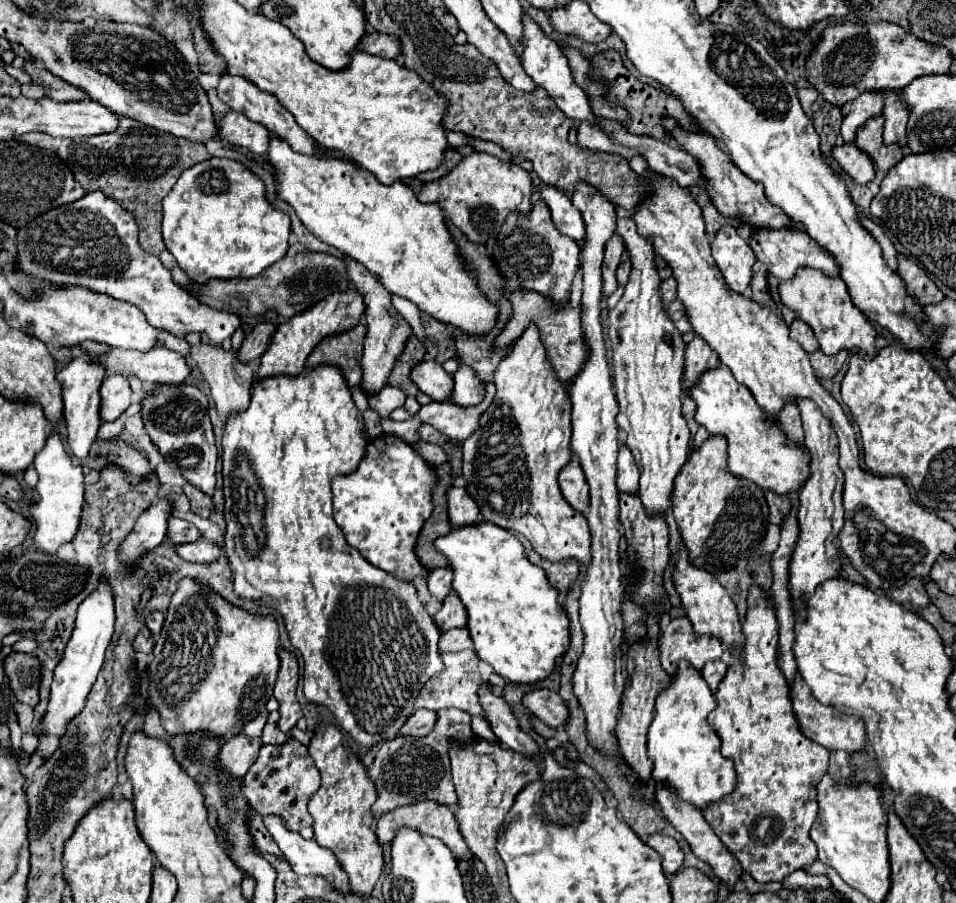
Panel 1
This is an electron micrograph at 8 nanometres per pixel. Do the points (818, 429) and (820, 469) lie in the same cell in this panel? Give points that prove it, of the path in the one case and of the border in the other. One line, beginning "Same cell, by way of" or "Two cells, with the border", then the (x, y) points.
Same cell, by way of (820, 449)

